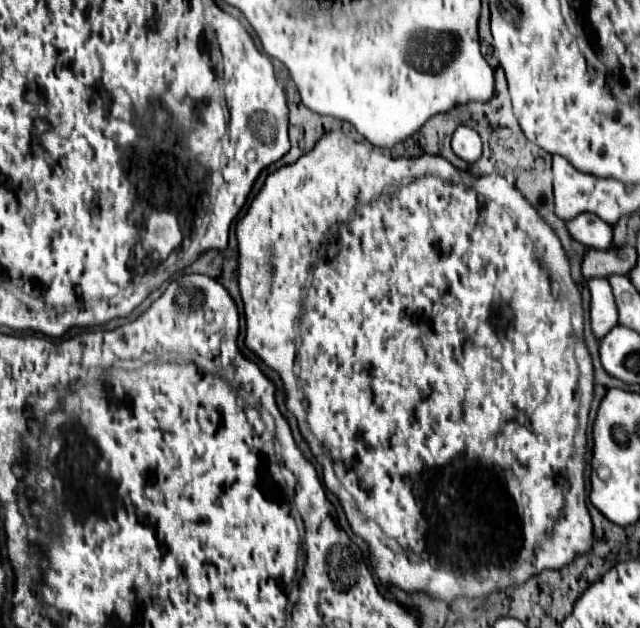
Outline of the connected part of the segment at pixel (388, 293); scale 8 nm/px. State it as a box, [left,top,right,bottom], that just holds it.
[236,131,594,603]

